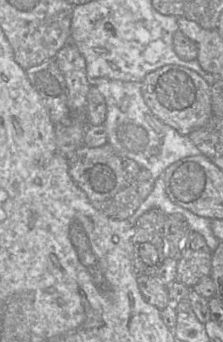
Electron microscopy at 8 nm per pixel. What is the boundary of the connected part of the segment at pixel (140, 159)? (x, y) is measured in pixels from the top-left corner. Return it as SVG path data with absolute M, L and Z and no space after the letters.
M97 78L91 79L90 85L97 87L106 103L106 119L103 125L107 133L107 143L120 157L130 158L141 169L147 169L154 180L162 177L165 169L174 162L201 154L188 135L179 134L150 111L143 99L139 82Z

